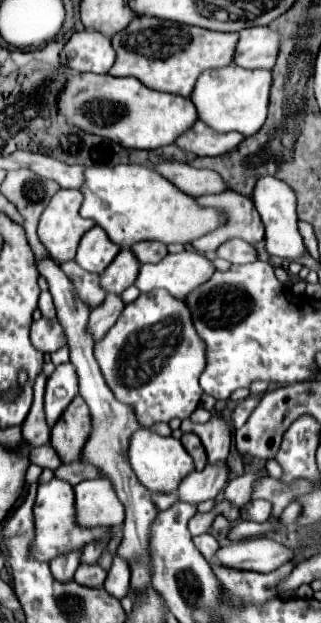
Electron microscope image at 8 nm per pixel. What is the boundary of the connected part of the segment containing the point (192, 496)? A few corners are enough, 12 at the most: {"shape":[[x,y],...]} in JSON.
{"shape":[[227,462],[207,464],[183,478],[179,500],[215,498],[229,480]]}

